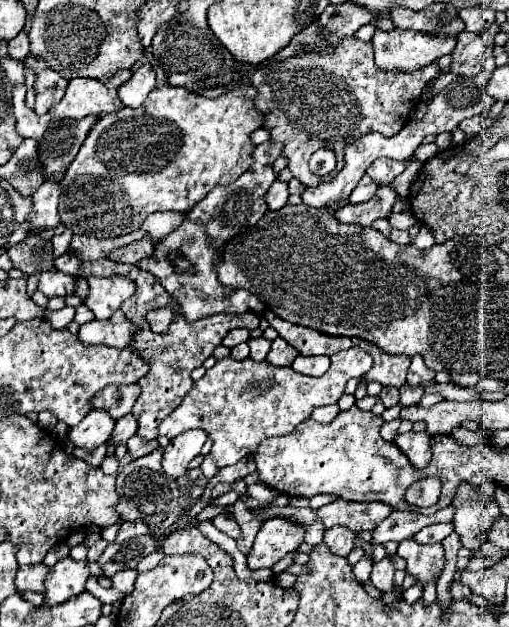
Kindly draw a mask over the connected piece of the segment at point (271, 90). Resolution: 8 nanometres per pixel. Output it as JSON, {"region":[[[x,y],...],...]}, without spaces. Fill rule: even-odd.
{"region":[[[344,37],[334,47],[326,47],[322,51],[300,49],[296,51],[296,55],[292,55],[292,59],[270,61],[260,69],[244,71],[242,77],[246,77],[256,87],[258,93],[254,105],[264,115],[262,127],[270,131],[270,139],[274,143],[284,145],[282,155],[288,159],[288,169],[304,187],[312,187],[322,181],[322,177],[314,175],[308,169],[308,159],[314,151],[322,147],[332,149],[338,159],[336,171],[340,171],[344,167],[344,147],[348,147],[348,143],[354,143],[358,137],[368,133],[382,133],[386,137],[396,135],[410,121],[410,111],[421,101],[422,89],[426,87],[430,77],[436,75],[438,67],[434,63],[412,73],[386,73],[374,65],[370,41],[366,43],[356,37]]]}

